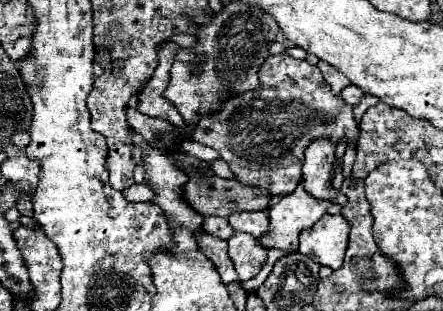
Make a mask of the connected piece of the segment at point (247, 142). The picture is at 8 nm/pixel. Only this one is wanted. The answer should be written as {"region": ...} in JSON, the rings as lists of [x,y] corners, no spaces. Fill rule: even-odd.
{"region":[[[286,53],[274,55],[260,65],[258,77],[260,85],[254,91],[238,93],[222,101],[216,113],[200,117],[188,137],[216,149],[240,183],[282,197],[302,179],[304,149],[308,141],[328,137],[334,143],[342,139],[350,143],[358,139],[358,125],[352,107],[332,95],[320,69],[308,61],[294,59]]]}

